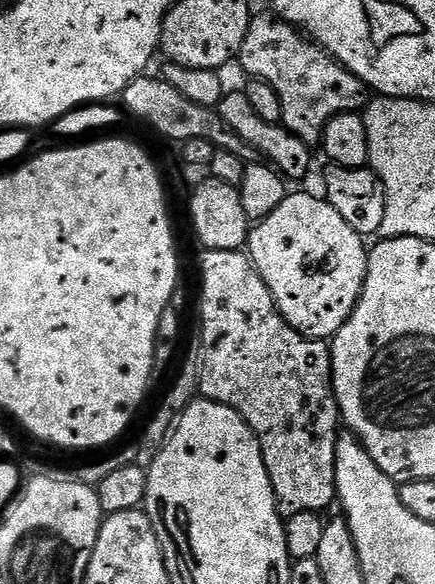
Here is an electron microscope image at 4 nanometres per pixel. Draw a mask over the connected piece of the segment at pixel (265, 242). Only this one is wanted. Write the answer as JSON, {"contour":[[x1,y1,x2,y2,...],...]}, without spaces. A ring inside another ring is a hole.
{"contour":[[290,193,282,205,270,213,270,217,259,220,249,230,246,254,258,269,262,281,266,281,283,319,299,335,328,341,339,333,344,322,352,316,356,302,360,300,368,268,369,248,364,247,364,243,365,240,354,229,350,229,346,221,342,221,334,205,330,205,327,199]]}

